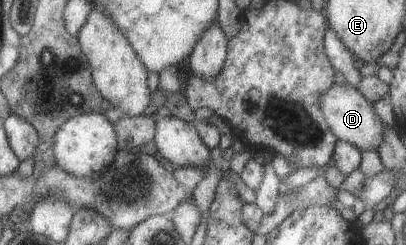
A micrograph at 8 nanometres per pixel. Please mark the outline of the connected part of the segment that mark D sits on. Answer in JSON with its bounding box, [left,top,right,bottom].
[320,83,385,151]

